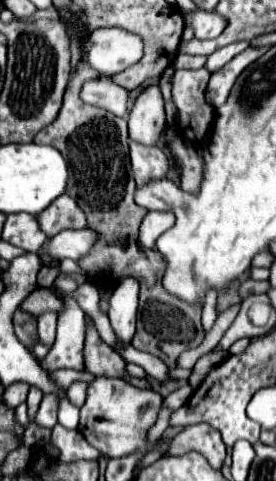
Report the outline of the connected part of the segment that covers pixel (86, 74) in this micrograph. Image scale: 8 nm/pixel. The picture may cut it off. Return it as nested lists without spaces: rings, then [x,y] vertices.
[[[85,57],[71,75],[71,81],[65,91],[63,107],[53,125],[41,129],[35,137],[35,143],[53,145],[61,151],[65,161],[69,163],[69,185],[67,195],[71,195],[77,205],[87,215],[87,227],[99,233],[99,241],[93,245],[91,253],[81,259],[81,267],[87,271],[111,265],[113,275],[111,283],[125,275],[133,275],[139,279],[139,315],[137,315],[137,333],[131,345],[139,351],[147,351],[159,359],[167,367],[175,367],[175,359],[191,347],[197,347],[203,341],[201,331],[201,305],[187,305],[177,297],[169,295],[163,285],[163,269],[165,261],[157,251],[141,251],[137,245],[139,223],[145,217],[147,209],[141,209],[133,201],[135,179],[129,163],[129,139],[127,139],[127,123],[113,119],[105,109],[97,109],[95,105],[85,105],[79,97],[81,85],[91,79],[103,79],[97,71],[89,69]]]

